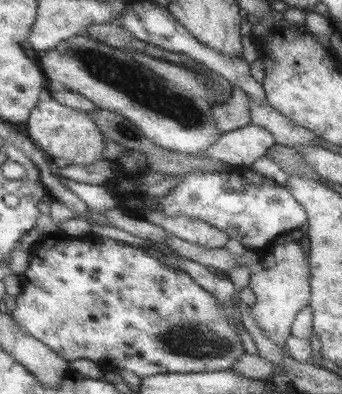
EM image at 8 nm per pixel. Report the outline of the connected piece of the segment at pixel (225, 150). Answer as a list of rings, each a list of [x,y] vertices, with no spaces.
[[[251,122],[242,128],[223,133],[208,150],[194,155],[221,160],[238,168],[247,169],[255,160],[262,158],[274,144],[275,138],[270,131]]]

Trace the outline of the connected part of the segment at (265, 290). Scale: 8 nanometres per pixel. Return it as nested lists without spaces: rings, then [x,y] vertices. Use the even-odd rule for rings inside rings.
[[[300,241],[276,244],[272,256],[276,261],[275,266],[260,268],[250,275],[249,287],[257,296],[256,304],[250,307],[253,318],[264,331],[265,336],[282,348],[282,345],[286,344],[287,338],[292,335],[290,326],[296,318],[296,314],[302,308],[306,308],[311,301],[310,262]]]

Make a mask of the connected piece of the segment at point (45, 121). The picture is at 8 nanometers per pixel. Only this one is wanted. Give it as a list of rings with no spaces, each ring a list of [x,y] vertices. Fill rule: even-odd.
[[[54,98],[46,102],[40,101],[30,111],[27,125],[27,136],[46,152],[49,159],[65,158],[69,164],[78,164],[78,166],[92,164],[93,161],[100,159],[108,159],[101,157],[104,134],[92,116],[84,111],[64,106]]]

